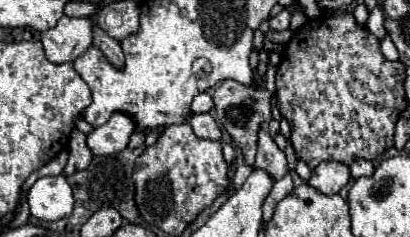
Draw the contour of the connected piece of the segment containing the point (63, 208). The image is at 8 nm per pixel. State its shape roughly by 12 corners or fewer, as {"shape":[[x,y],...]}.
{"shape":[[44,176],[28,192],[30,214],[62,220],[74,210],[66,176]]}

